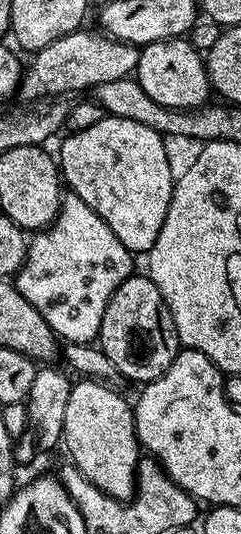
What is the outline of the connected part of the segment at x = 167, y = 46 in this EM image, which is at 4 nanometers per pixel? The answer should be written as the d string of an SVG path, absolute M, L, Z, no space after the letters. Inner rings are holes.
M188 39L159 41L143 46L134 80L140 84L142 91L146 91L146 95L150 95L150 99L154 99L154 103L162 103L162 107L199 109L209 100L210 82L205 58Z

